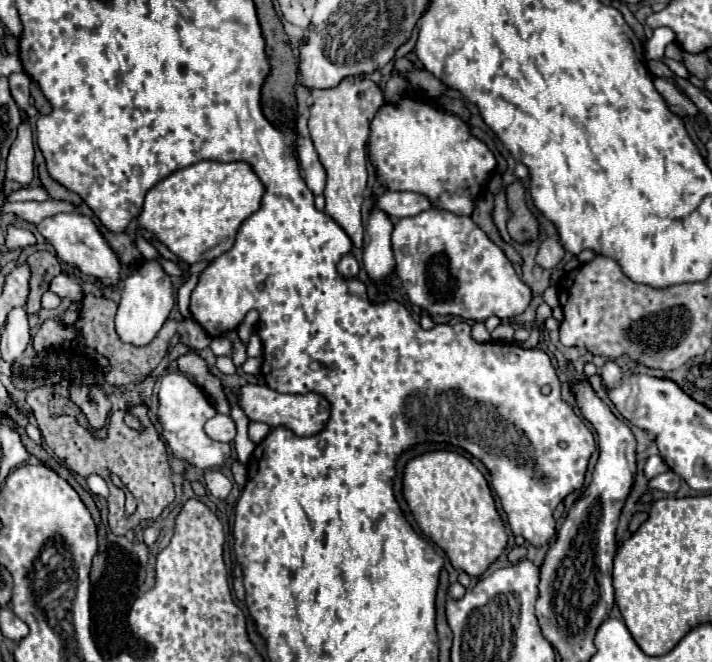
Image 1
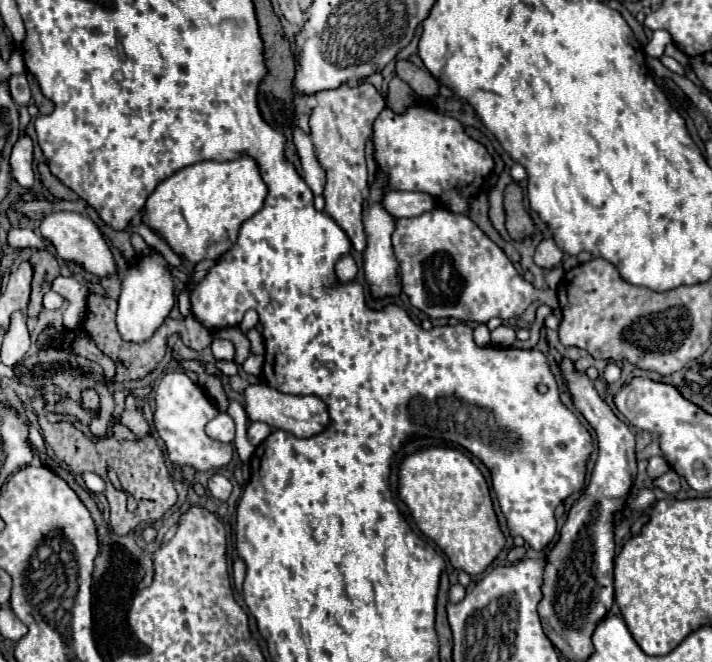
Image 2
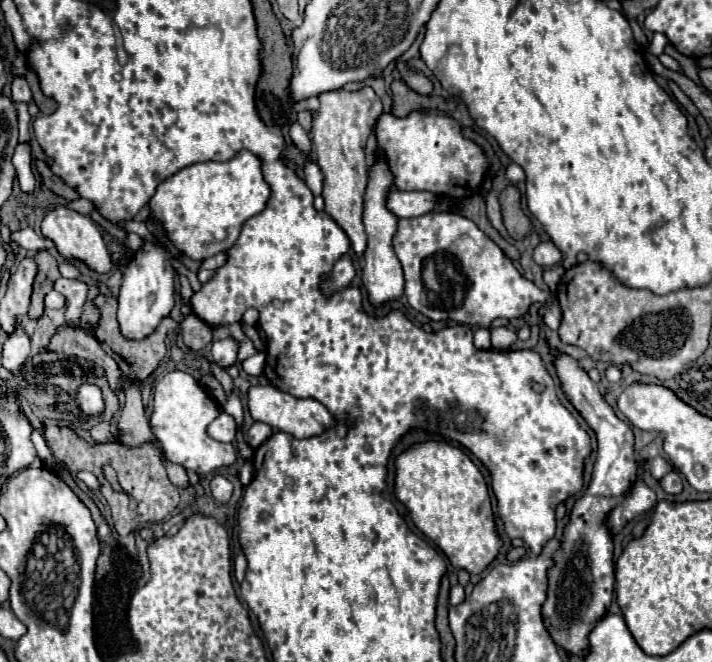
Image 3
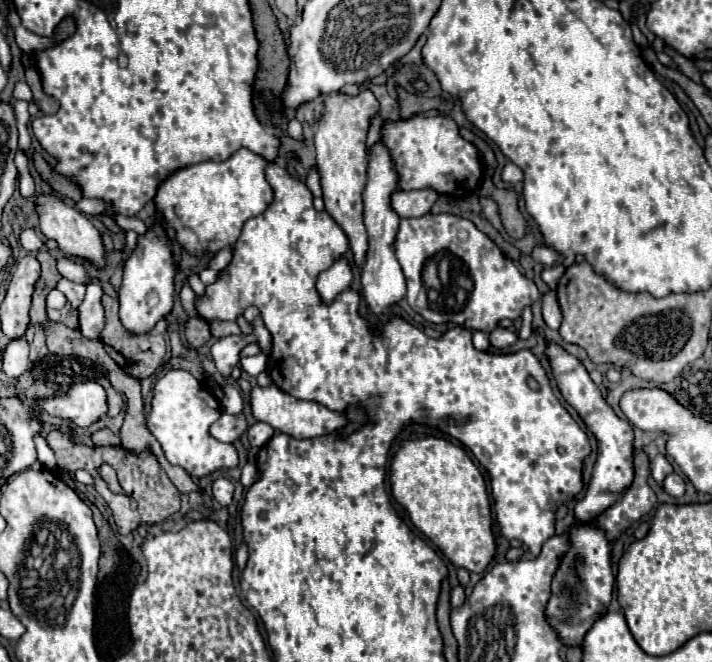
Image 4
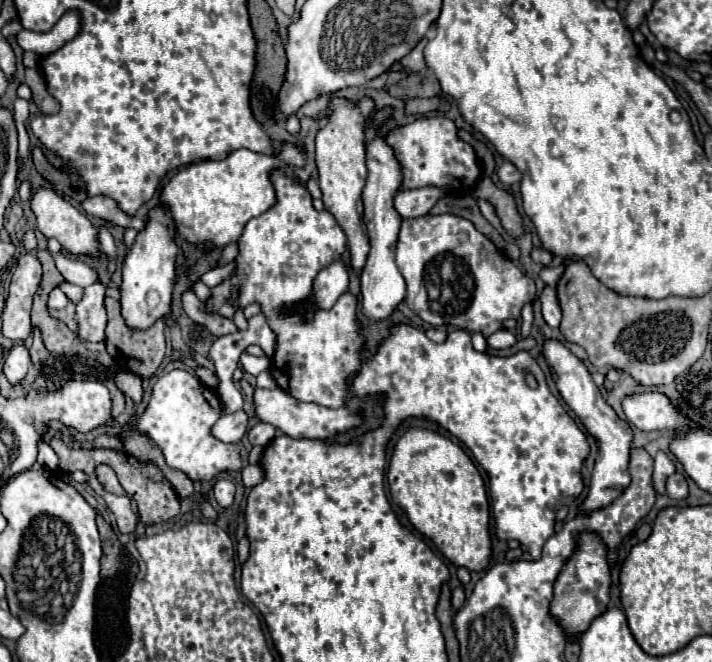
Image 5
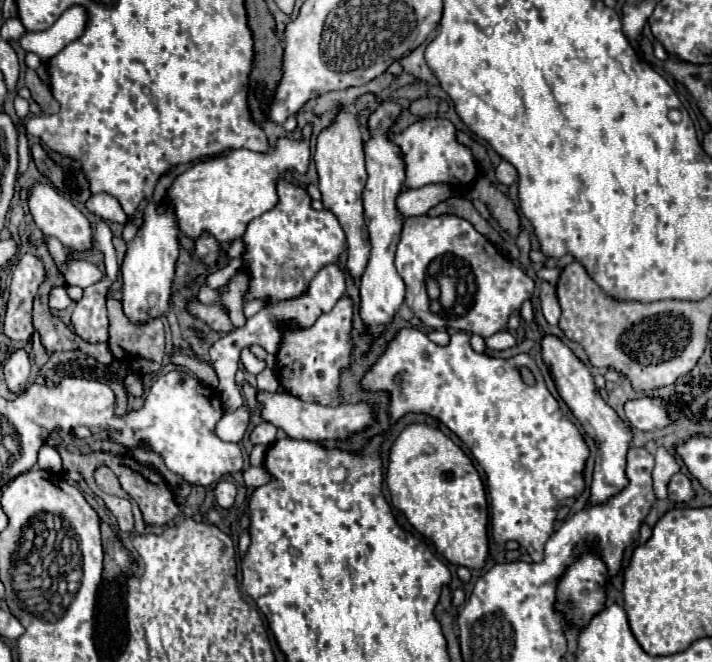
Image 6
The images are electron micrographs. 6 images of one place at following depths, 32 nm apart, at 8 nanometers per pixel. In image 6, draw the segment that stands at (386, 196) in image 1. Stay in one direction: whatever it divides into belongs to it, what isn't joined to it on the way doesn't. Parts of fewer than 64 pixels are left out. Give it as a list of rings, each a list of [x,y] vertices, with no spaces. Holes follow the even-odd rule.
[[[428,184],[416,190],[402,190],[396,198],[396,208],[404,218],[422,216],[438,202],[454,196],[452,188],[446,184]]]

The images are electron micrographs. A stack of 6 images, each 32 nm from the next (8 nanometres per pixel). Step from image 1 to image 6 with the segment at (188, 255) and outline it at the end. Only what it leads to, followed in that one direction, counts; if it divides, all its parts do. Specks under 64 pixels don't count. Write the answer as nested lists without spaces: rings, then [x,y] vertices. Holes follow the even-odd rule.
[[[310,126],[304,128],[304,138],[300,142],[278,138],[272,154],[256,154],[252,150],[238,148],[230,150],[224,158],[220,156],[198,162],[180,176],[176,176],[166,190],[166,202],[172,206],[178,218],[180,234],[190,240],[212,234],[218,244],[230,244],[238,240],[252,218],[268,212],[278,202],[276,180],[284,174],[284,170],[294,168],[298,172],[306,172],[310,160],[308,138]]]

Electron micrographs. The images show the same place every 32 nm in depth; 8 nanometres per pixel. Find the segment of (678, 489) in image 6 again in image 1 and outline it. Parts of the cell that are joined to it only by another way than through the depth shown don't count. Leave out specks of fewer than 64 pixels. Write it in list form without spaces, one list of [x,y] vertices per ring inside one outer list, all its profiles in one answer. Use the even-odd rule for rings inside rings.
[[[668,470],[668,472],[652,478],[652,480],[648,482],[648,488],[650,488],[650,490],[662,490],[662,492],[674,494],[674,492],[680,488],[680,476],[678,476],[676,472]]]

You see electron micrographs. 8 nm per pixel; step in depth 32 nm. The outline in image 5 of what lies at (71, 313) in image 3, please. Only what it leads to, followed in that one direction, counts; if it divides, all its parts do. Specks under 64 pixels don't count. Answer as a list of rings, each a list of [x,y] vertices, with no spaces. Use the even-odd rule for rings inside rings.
[[[66,280],[60,284],[60,290],[68,296],[68,300],[70,300],[72,304],[78,304],[78,302],[82,300],[82,296],[84,296],[84,288],[82,288],[82,286],[70,284],[70,282],[66,282]]]

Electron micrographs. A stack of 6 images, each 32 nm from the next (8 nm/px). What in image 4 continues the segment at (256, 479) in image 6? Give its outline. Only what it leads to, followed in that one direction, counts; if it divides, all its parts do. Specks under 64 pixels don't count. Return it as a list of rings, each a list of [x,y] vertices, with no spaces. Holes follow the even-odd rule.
[[[248,462],[248,464],[242,468],[242,476],[240,476],[240,482],[244,484],[244,488],[248,488],[250,484],[254,484],[254,482],[256,482],[256,476],[258,476],[258,472],[256,472],[256,466]]]

